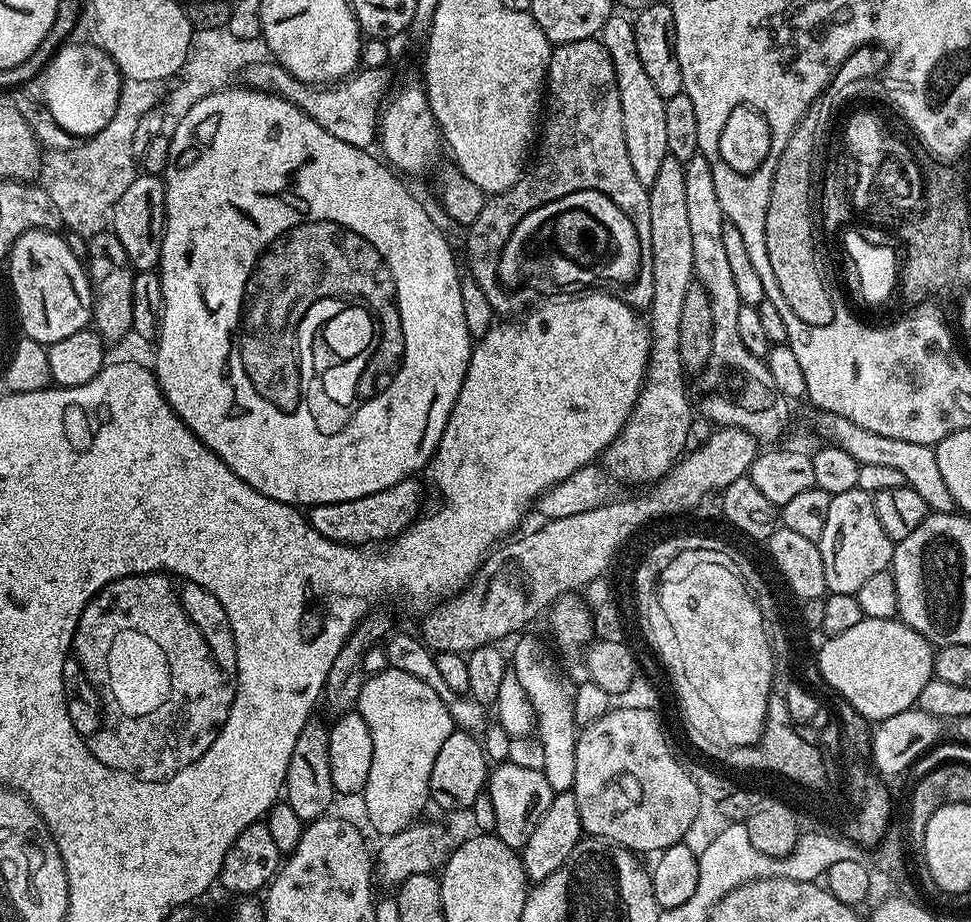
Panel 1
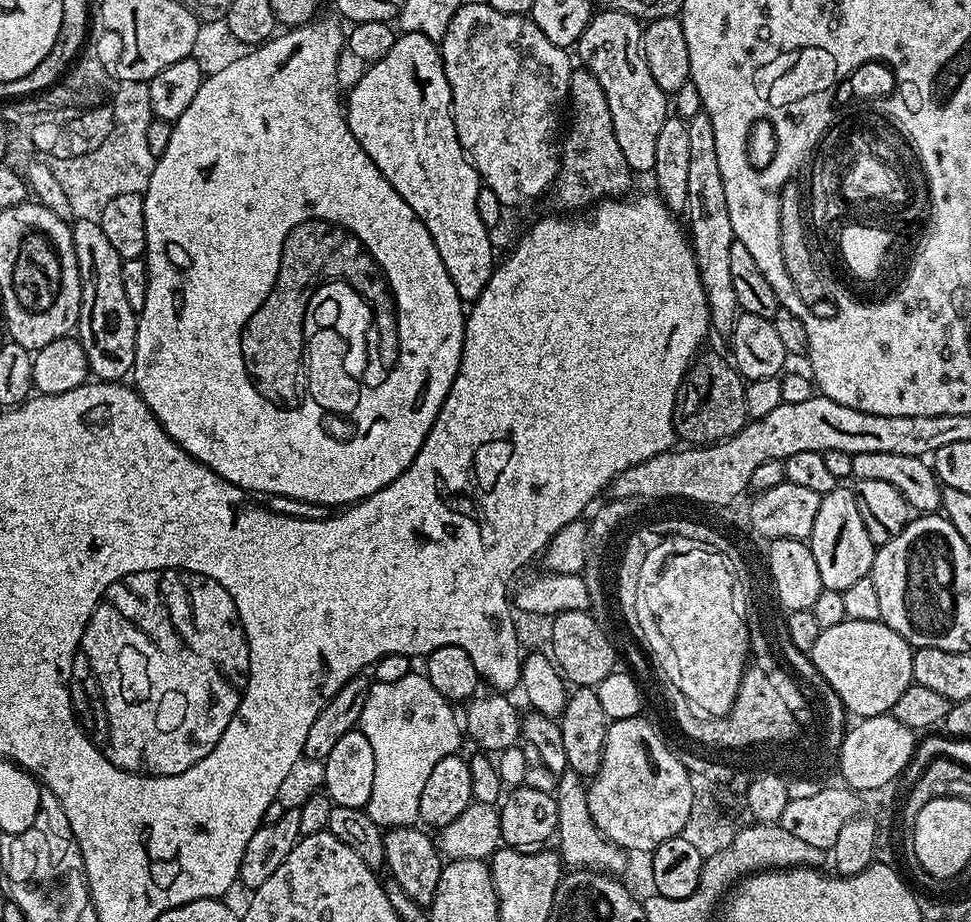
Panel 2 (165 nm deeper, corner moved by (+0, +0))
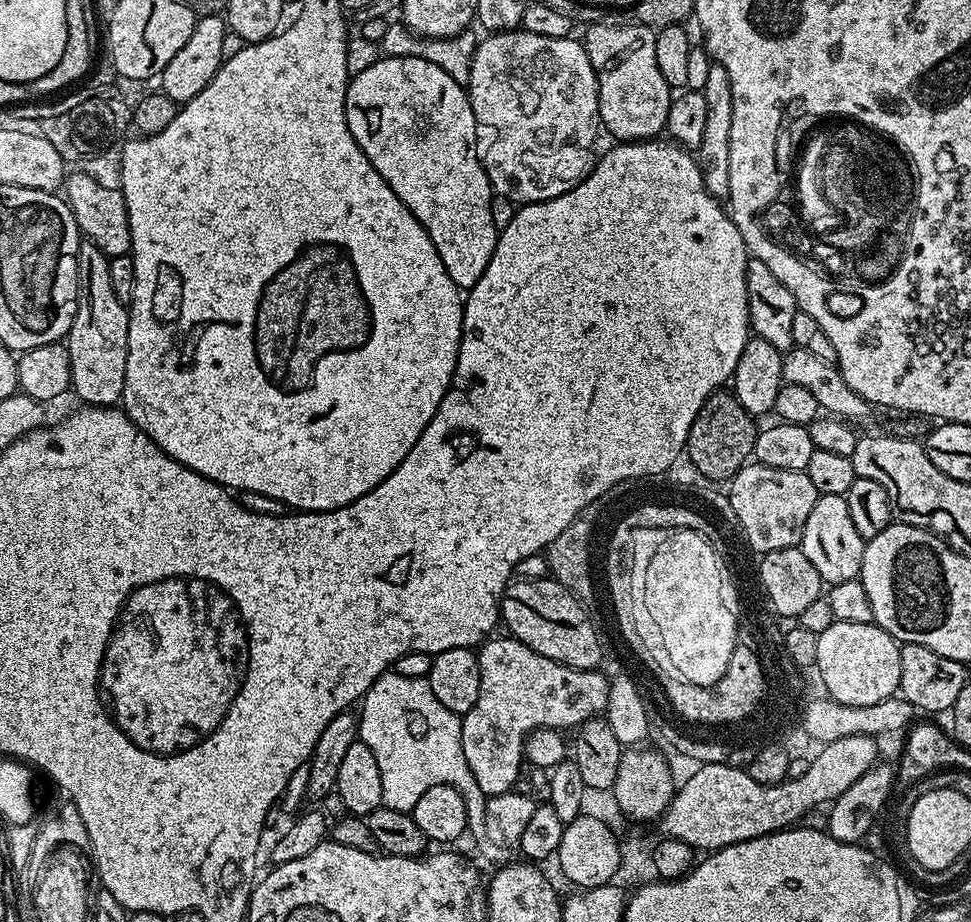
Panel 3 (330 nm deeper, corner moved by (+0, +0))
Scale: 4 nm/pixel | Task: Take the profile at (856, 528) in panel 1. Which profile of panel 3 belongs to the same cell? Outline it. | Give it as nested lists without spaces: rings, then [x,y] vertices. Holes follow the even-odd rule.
[[[820,495],[814,502],[814,510],[810,510],[810,518],[806,518],[806,530],[799,547],[803,548],[806,558],[810,558],[814,570],[818,570],[821,581],[831,586],[859,577],[865,543],[858,534],[854,521],[850,519],[850,506],[846,506],[844,497]]]

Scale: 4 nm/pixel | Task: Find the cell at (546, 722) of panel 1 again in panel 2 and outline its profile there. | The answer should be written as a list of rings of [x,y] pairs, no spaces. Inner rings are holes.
[[[567,769],[557,777],[553,796],[558,806],[556,840],[560,842],[558,851],[561,861],[570,868],[578,870],[597,870],[609,875],[620,876],[625,870],[626,851],[616,844],[610,844],[594,826],[590,818],[589,798],[585,779],[572,769]]]

